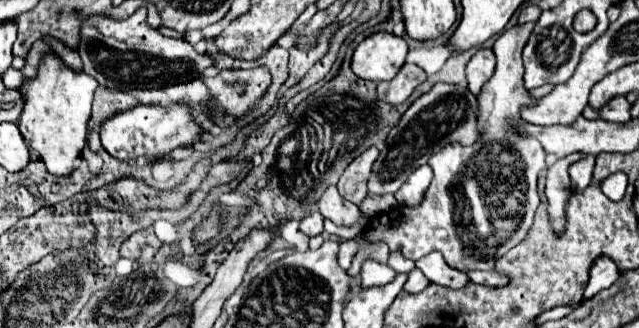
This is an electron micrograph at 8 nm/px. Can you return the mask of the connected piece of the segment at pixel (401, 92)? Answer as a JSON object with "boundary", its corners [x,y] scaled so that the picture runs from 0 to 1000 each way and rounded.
{"boundary":[[[634,195],[624,213],[621,238],[590,256],[590,299],[609,317],[631,317],[646,287],[646,274],[665,244],[668,244],[668,226],[656,201]]]}

